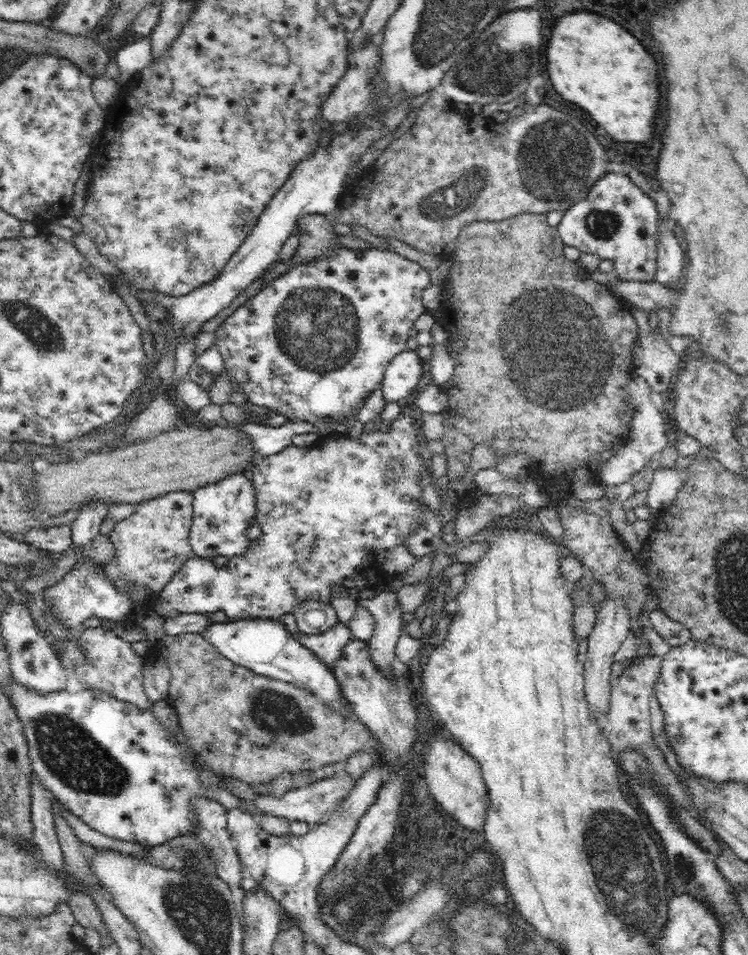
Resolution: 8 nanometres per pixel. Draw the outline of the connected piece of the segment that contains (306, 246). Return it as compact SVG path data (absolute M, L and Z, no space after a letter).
M306 216L298 222L298 234L300 234L300 246L292 258L292 266L308 264L316 258L324 258L330 252L336 252L338 234L332 226L332 220L328 216Z

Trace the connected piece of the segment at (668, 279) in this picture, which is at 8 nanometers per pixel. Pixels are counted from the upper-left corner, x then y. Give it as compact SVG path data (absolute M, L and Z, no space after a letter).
M662 218L660 234L662 234L662 240L660 240L660 248L656 254L656 258L658 258L656 282L660 286L664 286L668 292L670 286L682 284L686 280L686 270L684 270L684 256L686 254L682 252L680 242L674 236L670 218Z

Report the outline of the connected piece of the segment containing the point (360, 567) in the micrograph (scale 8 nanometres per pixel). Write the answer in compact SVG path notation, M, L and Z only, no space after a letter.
M400 412L400 416L390 424L386 422L388 428L386 430L380 430L380 428L374 428L372 432L362 432L356 440L346 432L342 436L336 436L336 438L320 438L308 446L308 448L300 448L300 446L286 446L282 452L278 454L272 454L264 460L260 460L258 464L252 466L252 472L250 472L250 480L252 480L252 486L254 486L254 496L256 496L256 512L254 512L254 520L260 524L262 528L262 536L252 542L242 554L238 556L232 556L224 566L216 566L214 558L200 558L200 556L192 556L180 570L178 574L170 580L170 584L162 590L162 594L158 596L156 604L154 604L154 612L162 618L172 618L172 616L180 616L180 614L206 614L206 612L216 612L220 610L222 616L228 620L228 622L238 622L238 620L282 620L282 616L286 614L292 614L294 616L294 610L302 604L302 602L308 602L308 600L316 600L316 602L332 602L332 596L338 594L338 592L344 592L348 598L356 598L358 594L364 596L364 594L374 594L376 590L384 588L384 582L390 578L384 570L384 558L386 554L392 550L392 548L406 548L406 538L408 534L414 534L416 528L420 528L422 524L422 508L424 508L424 472L428 472L428 476L432 474L430 472L430 466L428 466L428 460L426 460L426 454L424 454L424 438L418 434L418 426L416 426L416 420L410 412Z

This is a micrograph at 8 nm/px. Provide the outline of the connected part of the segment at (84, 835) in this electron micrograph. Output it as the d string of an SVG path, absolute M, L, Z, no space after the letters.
M64 810L64 818L68 820L70 828L76 832L78 840L84 842L84 846L92 846L92 848L98 848L98 850L112 850L112 852L118 852L122 856L134 856L138 858L140 854L144 854L144 848L140 844L134 844L134 842L124 842L124 840L118 840L118 838L108 838L96 830L92 830L88 824L84 824L80 818L76 818L72 812Z

